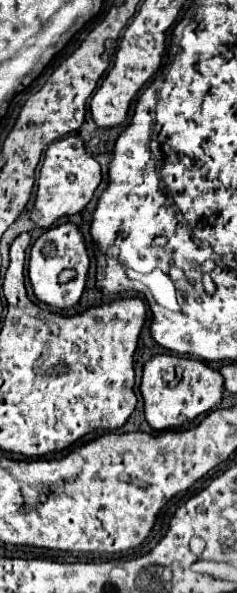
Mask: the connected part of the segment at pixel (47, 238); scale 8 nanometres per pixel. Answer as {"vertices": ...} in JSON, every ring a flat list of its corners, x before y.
{"vertices":[[71,221,43,231,31,247,29,281,31,281,33,293,37,295,39,301,51,305,53,309,69,309,79,301,85,289,87,271,89,271,87,245,79,225]]}

